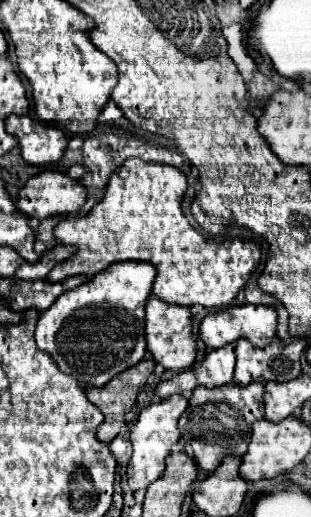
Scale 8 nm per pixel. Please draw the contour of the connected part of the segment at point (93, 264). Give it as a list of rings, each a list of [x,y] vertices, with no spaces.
[[[141,158],[125,160],[109,178],[105,198],[97,206],[93,206],[93,210],[87,216],[63,218],[57,224],[55,238],[63,244],[77,246],[77,254],[57,264],[47,276],[47,280],[61,282],[63,278],[75,274],[87,274],[89,278],[93,278],[99,272],[99,268],[103,270],[115,262],[145,260],[157,266],[157,278],[153,284],[153,294],[157,298],[181,306],[193,306],[193,304],[201,304],[207,308],[229,306],[241,292],[241,288],[247,284],[251,274],[257,270],[257,266],[261,264],[263,256],[261,244],[243,238],[205,238],[189,224],[189,220],[181,210],[185,190],[187,190],[187,176],[179,168],[159,162],[145,162]]]

